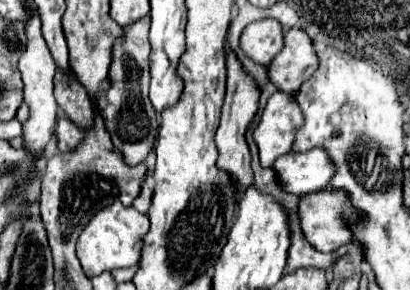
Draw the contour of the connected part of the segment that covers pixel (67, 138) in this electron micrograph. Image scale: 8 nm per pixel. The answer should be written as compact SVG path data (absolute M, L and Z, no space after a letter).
M64 115L58 117L58 123L56 123L56 139L58 139L58 149L62 153L66 151L72 151L80 141L82 141L84 133L80 127L76 127L70 119L66 119Z

